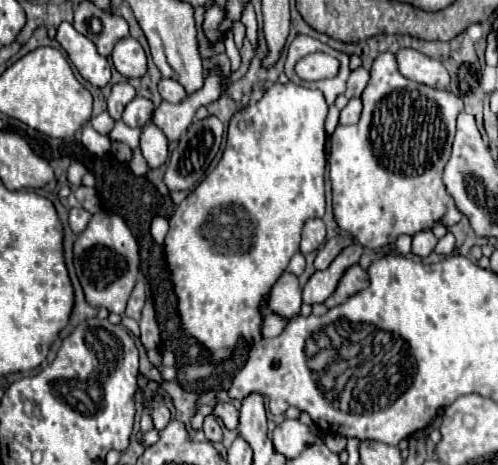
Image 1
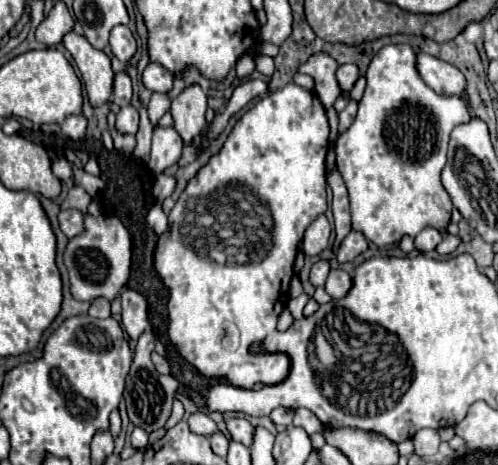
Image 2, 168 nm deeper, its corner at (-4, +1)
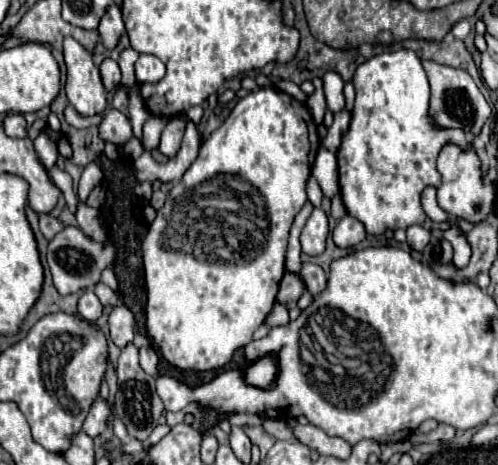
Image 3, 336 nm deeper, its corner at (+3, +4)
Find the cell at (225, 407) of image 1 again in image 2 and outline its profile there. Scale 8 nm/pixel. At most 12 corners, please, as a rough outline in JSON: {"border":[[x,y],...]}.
{"border":[[246,417],[228,419],[232,441],[252,445],[254,427]]}

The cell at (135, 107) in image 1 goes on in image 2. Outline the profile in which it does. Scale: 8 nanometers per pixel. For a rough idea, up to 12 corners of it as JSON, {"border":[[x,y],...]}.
{"border":[[122,107],[116,119],[118,133],[136,135],[138,111]]}

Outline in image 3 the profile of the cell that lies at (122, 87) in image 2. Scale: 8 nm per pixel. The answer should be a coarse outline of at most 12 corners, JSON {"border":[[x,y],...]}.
{"border":[[105,60],[101,78],[107,90],[121,84],[121,70],[115,60]]}

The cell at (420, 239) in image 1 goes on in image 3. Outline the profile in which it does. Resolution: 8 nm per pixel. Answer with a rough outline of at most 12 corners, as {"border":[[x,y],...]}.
{"border":[[425,226],[407,230],[407,244],[421,252],[429,244],[431,232]]}

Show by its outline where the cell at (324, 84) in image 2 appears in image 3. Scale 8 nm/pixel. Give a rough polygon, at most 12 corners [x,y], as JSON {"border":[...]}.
{"border":[[311,80],[315,92],[307,98],[307,106],[317,124],[323,122],[327,108],[323,80]]}

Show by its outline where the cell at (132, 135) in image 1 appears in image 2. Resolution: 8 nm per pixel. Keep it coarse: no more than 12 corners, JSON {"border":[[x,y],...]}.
{"border":[[166,93],[152,95],[148,113],[156,125],[170,111],[170,97]]}

